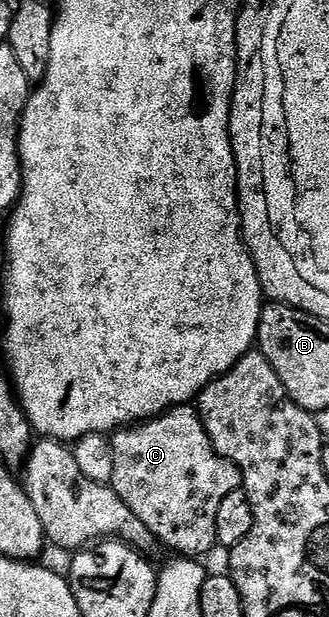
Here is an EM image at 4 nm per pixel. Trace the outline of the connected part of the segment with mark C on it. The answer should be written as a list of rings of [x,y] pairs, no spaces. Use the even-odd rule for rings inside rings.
[[[178,406],[168,412],[124,430],[112,433],[111,443],[114,456],[114,476],[111,487],[119,498],[147,526],[147,530],[158,545],[166,544],[171,551],[185,558],[205,558],[212,548],[218,547],[215,534],[215,518],[219,505],[227,494],[242,487],[241,472],[237,465],[223,458],[215,450],[200,415],[193,406]]]

